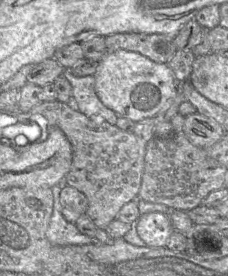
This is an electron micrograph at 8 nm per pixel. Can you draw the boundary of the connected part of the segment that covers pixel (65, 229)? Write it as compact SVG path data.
M60 182L51 188L54 198L52 216L47 228L46 236L51 244L56 246L91 245L93 238L82 234L76 224L65 220L62 215L62 206L59 201L59 193L66 185Z

